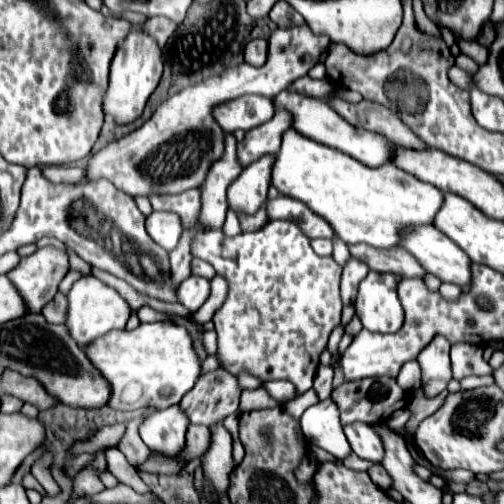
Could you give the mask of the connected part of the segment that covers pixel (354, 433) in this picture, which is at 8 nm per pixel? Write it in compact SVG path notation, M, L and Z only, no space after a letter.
M354 422L344 426L344 434L352 446L352 452L370 462L382 462L384 442L372 424Z

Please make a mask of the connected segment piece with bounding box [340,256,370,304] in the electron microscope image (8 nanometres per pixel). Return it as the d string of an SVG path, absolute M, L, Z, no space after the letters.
M354 256L344 264L342 286L340 286L342 302L344 302L344 304L352 304L352 302L354 302L354 296L356 296L358 284L360 284L360 280L366 278L368 270L370 270L370 268L368 268L362 260L358 260L358 258L354 258Z

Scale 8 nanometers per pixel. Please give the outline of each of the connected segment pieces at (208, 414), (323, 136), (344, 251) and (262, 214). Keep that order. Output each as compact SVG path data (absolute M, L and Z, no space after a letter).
M226 368L208 372L180 400L178 406L192 424L210 426L214 420L222 420L238 410L240 390L236 382L236 376Z
M282 90L276 98L274 98L274 104L276 106L286 106L290 108L290 112L294 112L294 128L316 140L316 142L322 142L330 148L336 148L352 158L356 158L358 162L366 164L366 166L380 166L380 164L388 164L392 162L394 158L394 152L396 152L396 144L386 140L386 136L382 134L376 134L376 132L368 132L364 128L354 128L352 124L348 124L346 120L342 120L342 116L338 116L334 112L332 106L328 106L324 100L316 100L316 98L308 98L308 96L302 96L302 94L296 94L296 92L288 92L288 90Z
M334 236L332 238L332 242L334 242L334 252L332 252L332 258L342 266L348 258L350 258L350 250L348 250L348 246L346 246L346 242L342 242L338 236Z
M262 206L258 212L254 214L238 214L240 218L240 226L242 230L258 230L262 228L266 222L268 222L268 216L266 216L266 206Z

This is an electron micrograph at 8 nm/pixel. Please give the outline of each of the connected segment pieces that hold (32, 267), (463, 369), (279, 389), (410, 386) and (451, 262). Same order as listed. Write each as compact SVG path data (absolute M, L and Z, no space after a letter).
M46 246L22 258L18 266L6 276L20 292L28 312L40 312L54 298L60 280L68 272L68 254Z
M458 342L452 344L452 376L454 380L462 380L470 374L492 374L490 364L482 358L482 346Z
M270 380L270 382L264 384L264 388L278 402L288 402L288 400L292 400L296 396L296 388L286 380Z
M410 360L402 366L396 382L406 388L406 392L414 392L416 388L422 386L422 374L420 374L420 364L416 360Z
M418 228L406 240L406 250L418 256L422 266L442 282L472 286L472 260L438 228Z

